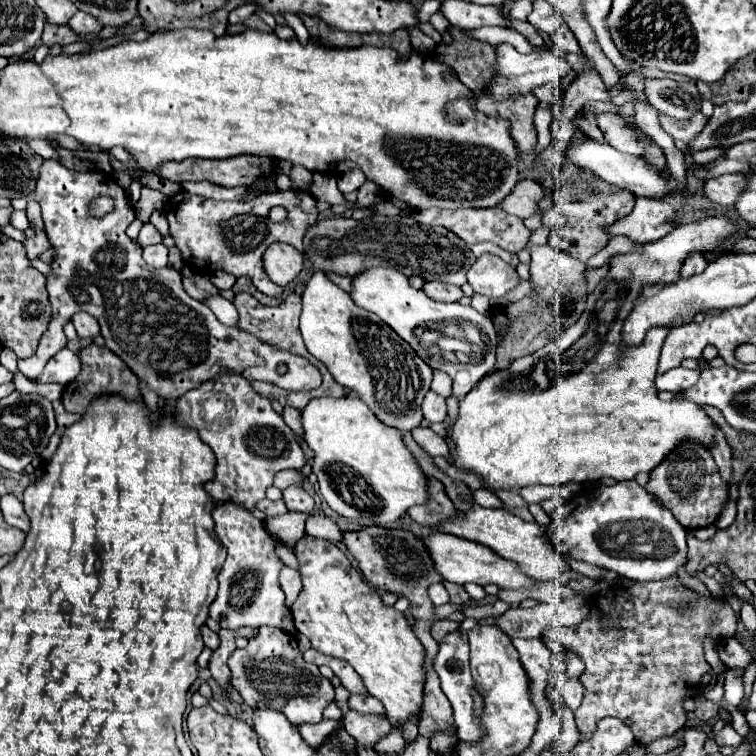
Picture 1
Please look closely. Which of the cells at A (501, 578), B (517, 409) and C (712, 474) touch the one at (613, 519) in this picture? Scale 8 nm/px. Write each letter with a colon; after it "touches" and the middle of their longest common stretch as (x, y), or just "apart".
A: apart
B: touches (624, 479)
C: touches (665, 507)

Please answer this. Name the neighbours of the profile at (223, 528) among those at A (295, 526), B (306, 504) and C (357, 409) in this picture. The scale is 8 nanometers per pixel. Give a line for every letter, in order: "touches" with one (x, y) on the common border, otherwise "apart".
A: touches (269, 532)
B: apart
C: apart

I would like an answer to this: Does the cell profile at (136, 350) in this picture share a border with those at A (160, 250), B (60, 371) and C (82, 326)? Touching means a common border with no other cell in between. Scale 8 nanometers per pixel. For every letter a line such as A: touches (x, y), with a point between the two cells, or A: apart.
A: touches (147, 263)
B: touches (47, 362)
C: touches (91, 315)

